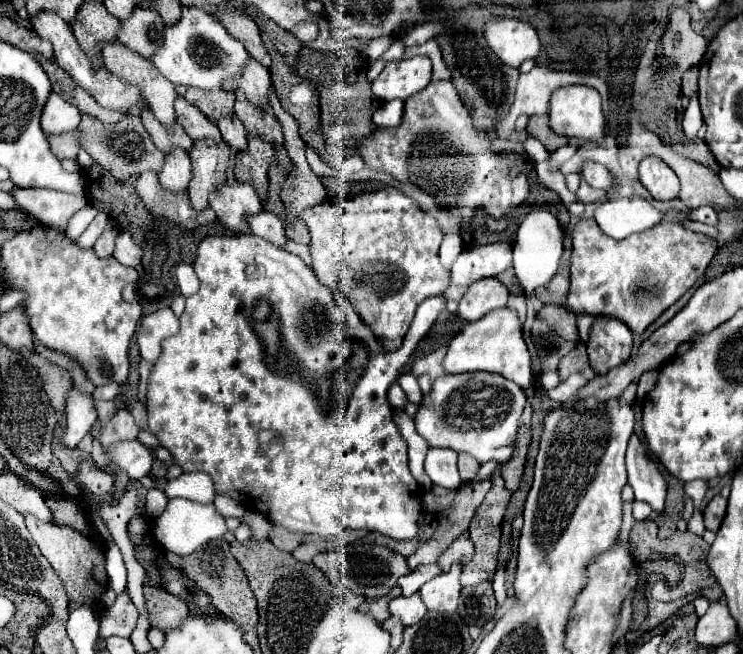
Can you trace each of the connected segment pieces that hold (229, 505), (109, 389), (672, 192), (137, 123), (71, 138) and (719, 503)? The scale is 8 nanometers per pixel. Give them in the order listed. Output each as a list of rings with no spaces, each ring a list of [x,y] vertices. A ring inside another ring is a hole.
[[[217,495],[214,505],[225,518],[241,518],[246,511],[246,508],[241,503],[225,495]]]
[[[109,383],[109,385],[103,385],[103,387],[95,387],[93,391],[93,399],[99,401],[99,399],[113,399],[117,397],[119,393],[119,385],[117,383]]]
[[[645,157],[639,163],[639,181],[651,193],[653,199],[671,201],[679,195],[679,181],[673,169],[657,157]]]
[[[133,115],[123,117],[121,121],[117,121],[113,125],[101,123],[93,117],[83,117],[79,131],[85,137],[85,151],[119,181],[129,181],[131,175],[141,175],[145,171],[159,173],[163,169],[165,155],[153,145],[153,141],[151,141],[149,133],[145,131],[139,117],[133,117]]]
[[[67,133],[63,137],[47,137],[51,151],[57,155],[57,159],[75,159],[77,153],[83,149],[81,145],[81,133]]]
[[[715,495],[709,505],[705,507],[703,511],[703,517],[705,517],[705,527],[709,531],[717,531],[721,527],[721,521],[725,517],[725,511],[727,511],[727,499],[721,497],[721,495]]]

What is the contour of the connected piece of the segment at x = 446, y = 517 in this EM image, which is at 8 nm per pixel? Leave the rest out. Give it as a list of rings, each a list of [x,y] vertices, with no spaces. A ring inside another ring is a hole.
[[[479,481],[471,483],[461,489],[455,503],[439,513],[439,527],[433,533],[429,541],[425,541],[411,557],[407,557],[409,569],[417,569],[419,565],[431,565],[437,563],[439,555],[461,535],[469,529],[469,523],[475,515],[475,509],[485,499],[487,491],[491,489],[491,481]]]

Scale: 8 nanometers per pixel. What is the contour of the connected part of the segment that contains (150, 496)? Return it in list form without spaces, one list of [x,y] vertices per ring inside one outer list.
[[[149,489],[147,491],[147,511],[149,511],[149,515],[153,515],[153,517],[157,517],[157,515],[161,515],[163,513],[163,509],[167,507],[167,495],[163,493],[163,491],[159,491],[159,489]]]

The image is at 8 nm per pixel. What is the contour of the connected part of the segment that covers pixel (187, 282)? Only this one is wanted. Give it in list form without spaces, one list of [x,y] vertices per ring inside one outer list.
[[[179,263],[175,273],[177,273],[177,285],[179,285],[179,291],[181,291],[185,297],[197,293],[197,289],[199,289],[199,279],[197,279],[197,275],[195,275],[195,271],[193,271],[191,265]]]

